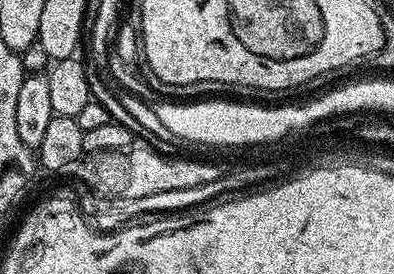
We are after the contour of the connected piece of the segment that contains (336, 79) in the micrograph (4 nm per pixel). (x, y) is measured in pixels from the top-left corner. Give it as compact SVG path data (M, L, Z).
M126 23L122 28L119 26L116 31L116 39L118 35L118 44L113 44L112 54L108 59L108 68L114 74L114 79L135 99L141 99L147 105L158 103L196 103L202 100L226 100L228 102L254 103L260 106L276 107L276 106L302 106L308 105L309 102L316 101L317 98L324 97L325 94L332 93L341 87L344 83L344 75L342 71L329 71L328 73L320 73L316 77L312 77L312 81L304 81L295 87L288 89L276 89L275 91L257 91L255 87L235 87L228 83L217 83L216 81L208 81L201 85L193 87L177 87L176 85L168 85L164 81L160 81L160 77L156 77L156 73L152 73L152 69L146 64L146 57L142 53L142 32L139 24Z

